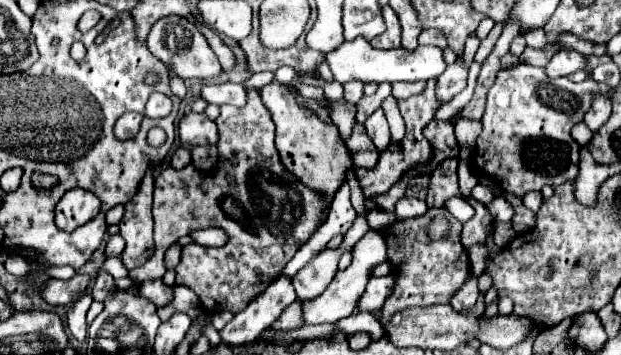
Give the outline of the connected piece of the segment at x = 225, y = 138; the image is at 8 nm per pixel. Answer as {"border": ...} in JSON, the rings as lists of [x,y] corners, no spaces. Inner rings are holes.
{"border":[[[248,90],[244,108],[224,104],[214,122],[218,124],[218,160],[214,170],[206,172],[188,164],[180,170],[166,166],[156,174],[152,204],[155,251],[146,264],[130,270],[129,276],[134,282],[163,278],[165,253],[180,236],[196,228],[222,228],[228,234],[224,246],[206,248],[188,244],[182,248],[182,262],[176,266],[176,284],[192,288],[208,312],[230,310],[238,314],[282,272],[296,250],[324,222],[326,214],[322,198],[282,164],[274,144],[276,126],[258,90]],[[280,190],[282,206],[274,206],[268,196]]]}

